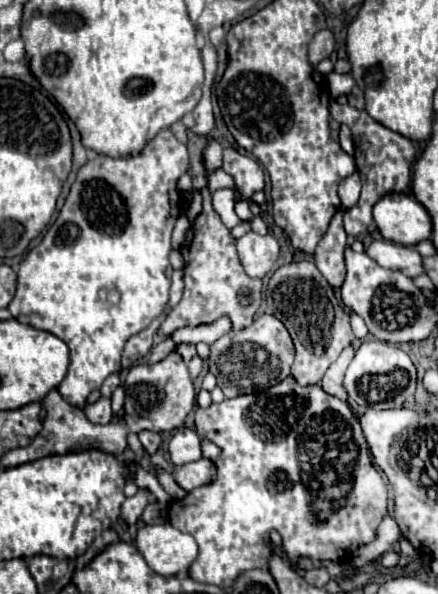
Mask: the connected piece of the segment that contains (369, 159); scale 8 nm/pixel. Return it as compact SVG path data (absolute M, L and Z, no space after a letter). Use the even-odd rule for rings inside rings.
M336 99L330 101L330 115L338 121L344 121L350 131L352 131L352 139L358 145L354 151L354 161L360 173L360 181L362 181L362 193L358 203L352 209L344 211L344 229L348 235L360 235L368 229L370 221L372 221L372 205L386 193L402 193L408 185L410 185L410 167L412 161L416 157L416 149L412 147L410 139L402 137L400 133L394 133L392 129L380 125L378 121L374 121L364 109L356 109L350 107L348 103L342 105Z

